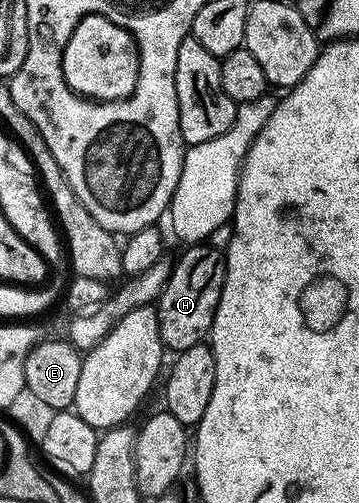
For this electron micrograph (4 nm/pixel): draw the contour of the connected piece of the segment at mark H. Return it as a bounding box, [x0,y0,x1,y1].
[157,244,225,352]

